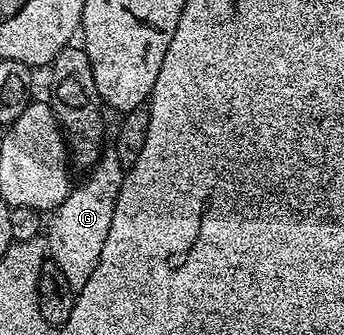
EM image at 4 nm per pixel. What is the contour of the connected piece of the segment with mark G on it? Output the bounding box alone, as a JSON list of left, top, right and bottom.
[44,107,126,292]

